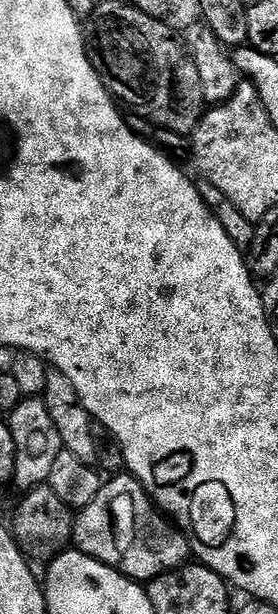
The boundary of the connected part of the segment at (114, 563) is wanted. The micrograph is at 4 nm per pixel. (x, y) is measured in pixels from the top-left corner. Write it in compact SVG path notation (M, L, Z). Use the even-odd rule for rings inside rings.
M132 475L110 476L99 495L79 510L73 522L72 544L76 552L94 557L138 583L154 581L159 575L179 569L191 557L189 538L154 505Z

